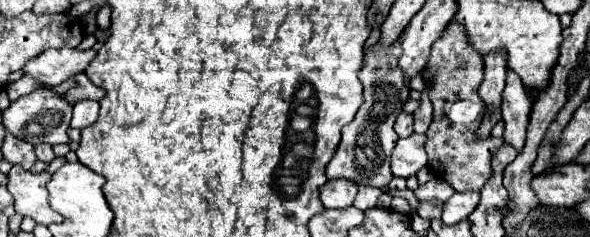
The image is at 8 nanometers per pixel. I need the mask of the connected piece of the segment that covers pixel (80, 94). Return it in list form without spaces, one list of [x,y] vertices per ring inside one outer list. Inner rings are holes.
[[[78,74],[76,76],[76,82],[78,82],[78,88],[66,92],[68,98],[102,98],[104,96],[104,90],[94,86],[86,74]]]

